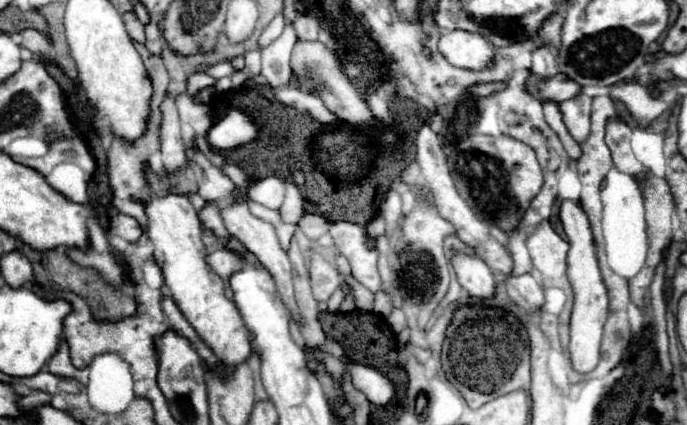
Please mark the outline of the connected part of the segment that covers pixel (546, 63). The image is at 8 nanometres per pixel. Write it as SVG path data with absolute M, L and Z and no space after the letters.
M541 48L541 50L533 52L533 66L531 66L531 70L541 80L547 80L547 78L553 78L555 74L559 74L559 64L557 64L555 52L549 50L549 48Z

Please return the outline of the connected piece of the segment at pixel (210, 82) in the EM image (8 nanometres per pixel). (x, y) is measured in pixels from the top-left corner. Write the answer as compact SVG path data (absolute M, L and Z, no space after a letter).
M193 74L193 76L189 76L189 82L187 82L187 94L193 96L193 94L197 94L201 88L205 88L205 86L215 86L215 84L217 84L217 80L211 78L209 74Z

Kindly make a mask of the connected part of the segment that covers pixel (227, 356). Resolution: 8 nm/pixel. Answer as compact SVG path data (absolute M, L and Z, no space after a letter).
M169 194L165 198L153 196L147 204L147 216L147 236L155 244L155 260L163 270L165 286L171 290L171 296L177 302L183 316L187 318L187 322L213 350L217 360L225 366L239 366L245 360L249 360L251 344L247 340L243 320L235 304L225 298L221 278L205 262L209 250L201 242L199 218L189 198L177 194Z

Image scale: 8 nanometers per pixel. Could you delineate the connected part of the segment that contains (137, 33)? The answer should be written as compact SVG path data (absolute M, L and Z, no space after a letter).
M125 12L123 14L123 22L125 22L125 28L129 32L129 36L137 42L145 42L145 34L143 34L143 24L137 20L137 16L133 12Z

